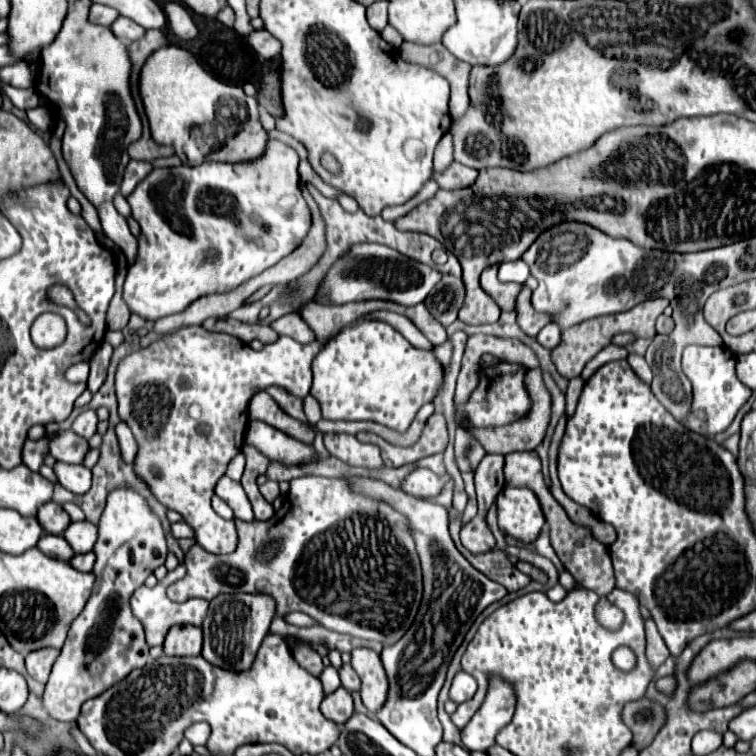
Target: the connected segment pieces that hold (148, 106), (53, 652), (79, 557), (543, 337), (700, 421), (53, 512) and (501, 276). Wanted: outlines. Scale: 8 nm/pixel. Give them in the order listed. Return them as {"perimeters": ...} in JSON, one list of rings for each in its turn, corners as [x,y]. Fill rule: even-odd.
{"perimeters":[[[[174,44],[166,46],[166,48],[162,46],[148,56],[146,64],[140,70],[140,98],[142,98],[142,104],[144,104],[144,112],[148,116],[152,138],[158,144],[174,146],[176,154],[180,156],[182,164],[186,164],[186,166],[200,164],[202,160],[220,160],[220,162],[254,160],[266,148],[268,134],[258,120],[256,98],[246,96],[242,92],[242,88],[238,88],[238,86],[224,84],[224,82],[216,80],[214,76],[210,76],[196,62],[196,58],[180,46],[174,46]],[[194,128],[198,128],[198,132],[202,134],[200,138],[192,138]]],[[[40,648],[40,650],[34,650],[26,656],[26,668],[28,668],[28,674],[32,678],[36,678],[38,682],[46,684],[48,676],[50,676],[50,668],[52,664],[56,662],[60,650],[56,648]]],[[[86,552],[86,554],[76,554],[74,560],[70,560],[70,566],[74,566],[76,570],[80,572],[92,572],[92,566],[94,566],[94,552]]],[[[548,324],[540,330],[540,334],[536,336],[538,344],[542,344],[544,348],[554,348],[560,340],[560,328],[556,324]]],[[[688,346],[684,350],[682,370],[692,382],[692,390],[694,390],[692,412],[684,422],[686,428],[712,438],[714,434],[724,432],[732,424],[736,412],[752,394],[752,390],[738,380],[734,366],[736,366],[736,354],[730,352],[726,346],[714,346],[714,348]]],[[[56,502],[44,504],[38,510],[36,518],[42,524],[44,532],[48,532],[48,534],[62,534],[66,530],[66,526],[70,524],[70,516],[66,516],[66,512],[62,510],[62,506],[56,504]]],[[[512,260],[512,262],[504,262],[498,266],[498,280],[500,282],[524,284],[528,276],[530,276],[530,270],[524,264],[524,260]]]]}

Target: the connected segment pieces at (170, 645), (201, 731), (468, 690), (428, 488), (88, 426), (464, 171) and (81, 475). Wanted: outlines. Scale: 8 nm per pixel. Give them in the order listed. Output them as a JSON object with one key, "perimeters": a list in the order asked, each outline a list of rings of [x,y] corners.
{"perimeters":[[[[190,624],[174,626],[166,634],[164,654],[168,656],[198,656],[202,650],[202,630]]],[[[198,722],[198,724],[192,724],[186,732],[184,732],[184,738],[192,742],[192,746],[204,746],[206,740],[210,736],[210,726],[206,722]]],[[[458,672],[452,680],[452,688],[450,688],[450,700],[456,702],[456,704],[462,704],[466,700],[470,700],[476,692],[476,680],[466,674],[466,672]]],[[[416,468],[404,478],[402,490],[420,498],[436,498],[442,492],[444,484],[446,484],[444,476],[436,476],[428,468]]],[[[86,410],[82,412],[80,416],[76,416],[76,420],[72,422],[72,430],[82,436],[82,438],[90,438],[94,432],[96,432],[96,424],[98,424],[98,418],[96,418],[96,412],[94,410]]],[[[452,162],[444,172],[434,170],[432,180],[436,180],[442,190],[456,190],[456,188],[470,186],[476,180],[476,176],[478,176],[478,170],[458,164],[458,162]]],[[[56,462],[54,464],[54,474],[58,478],[58,482],[74,492],[74,494],[84,494],[86,490],[90,490],[90,482],[92,482],[92,472],[88,468],[84,468],[82,464],[64,464],[64,462]]]]}

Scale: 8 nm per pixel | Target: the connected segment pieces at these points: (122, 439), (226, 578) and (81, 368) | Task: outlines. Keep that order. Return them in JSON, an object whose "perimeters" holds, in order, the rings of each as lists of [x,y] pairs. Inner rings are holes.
{"perimeters":[[[[118,422],[114,430],[116,430],[116,436],[118,436],[118,444],[120,444],[122,460],[126,460],[126,464],[130,464],[130,462],[134,460],[134,456],[136,456],[136,450],[138,450],[136,440],[134,440],[130,428],[128,428],[126,424],[122,424],[122,422]]],[[[304,476],[290,480],[286,502],[270,520],[260,522],[254,518],[252,522],[244,522],[234,518],[234,524],[238,528],[238,546],[232,554],[212,556],[198,544],[186,552],[186,576],[168,588],[168,596],[172,600],[184,602],[194,596],[212,600],[218,594],[264,590],[274,594],[280,618],[290,612],[304,612],[328,630],[376,640],[384,646],[396,644],[412,624],[422,596],[420,560],[410,536],[408,520],[388,504],[354,494],[340,478]],[[266,538],[282,540],[282,550],[274,556],[274,560],[258,562],[252,554],[266,542]]],[[[80,362],[80,364],[66,370],[68,382],[86,382],[86,378],[88,378],[88,364],[86,362]]]]}

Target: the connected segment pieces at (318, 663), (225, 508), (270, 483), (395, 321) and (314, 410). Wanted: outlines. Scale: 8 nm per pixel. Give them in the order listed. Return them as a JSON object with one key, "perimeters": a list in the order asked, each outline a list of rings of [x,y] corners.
{"perimeters":[[[[306,644],[294,646],[294,648],[292,648],[292,654],[294,654],[296,662],[298,662],[302,668],[306,668],[310,674],[318,676],[318,674],[322,672],[322,668],[324,668],[324,666],[322,666],[322,658],[320,658],[320,654],[314,652],[310,646],[306,646]]],[[[216,494],[212,496],[212,508],[214,508],[214,512],[216,512],[218,516],[222,516],[222,518],[226,518],[226,520],[232,520],[232,518],[234,518],[230,506],[228,506],[222,498],[218,498]]],[[[266,480],[266,482],[260,486],[260,492],[262,492],[262,496],[264,496],[268,502],[274,502],[274,500],[280,496],[278,484],[276,484],[274,480]]],[[[372,312],[372,314],[366,314],[366,316],[362,316],[362,318],[358,318],[358,322],[360,320],[382,320],[382,322],[388,322],[390,326],[394,326],[412,346],[418,346],[418,348],[422,348],[422,350],[430,350],[432,348],[432,344],[426,340],[426,336],[414,326],[414,322],[412,320],[408,320],[406,316],[402,316],[402,314],[394,314],[394,312]]],[[[310,394],[304,398],[304,412],[306,412],[308,424],[312,424],[312,426],[322,418],[322,416],[320,416],[320,406],[318,406],[316,398],[310,396]]]]}

